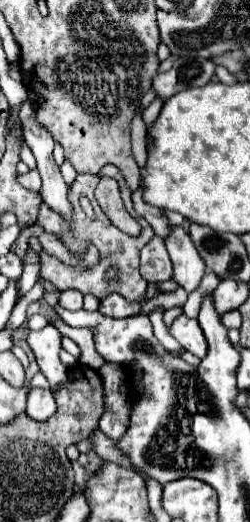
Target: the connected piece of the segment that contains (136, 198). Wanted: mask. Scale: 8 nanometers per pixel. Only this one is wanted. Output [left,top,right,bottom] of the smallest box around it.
[133,187,171,237]

